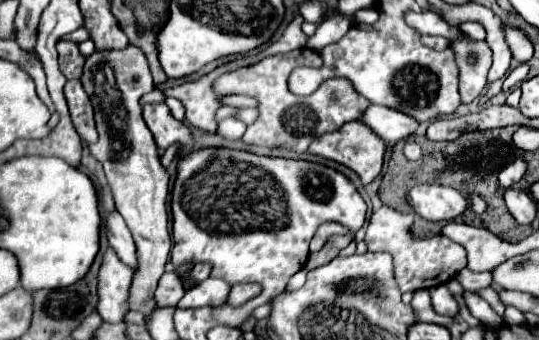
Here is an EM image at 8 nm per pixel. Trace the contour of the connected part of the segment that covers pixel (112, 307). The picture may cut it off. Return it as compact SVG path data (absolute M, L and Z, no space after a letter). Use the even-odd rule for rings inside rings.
M108 248L98 272L98 314L104 322L122 322L126 314L126 298L132 282L132 268L126 266L114 248Z

